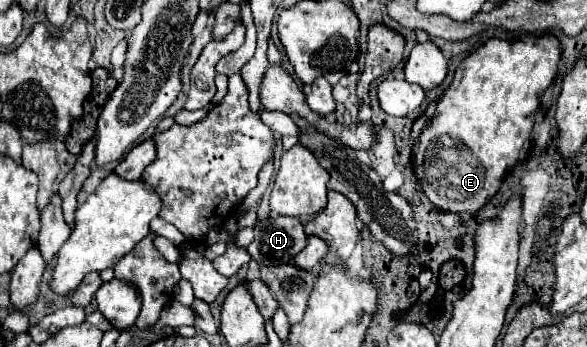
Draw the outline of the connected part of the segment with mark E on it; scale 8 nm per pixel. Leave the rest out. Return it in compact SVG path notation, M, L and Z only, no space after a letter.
M530 34L526 38L525 41L493 37L477 51L467 55L467 59L457 67L453 83L443 93L435 109L435 117L419 137L419 143L415 147L415 173L429 201L441 211L479 211L487 203L487 199L497 193L507 169L519 161L519 153L525 147L527 137L531 137L535 113L541 107L541 97L553 83L559 69L561 43L555 35Z

